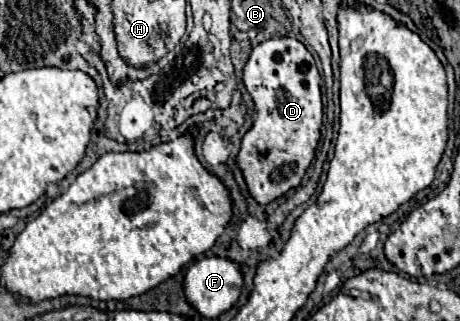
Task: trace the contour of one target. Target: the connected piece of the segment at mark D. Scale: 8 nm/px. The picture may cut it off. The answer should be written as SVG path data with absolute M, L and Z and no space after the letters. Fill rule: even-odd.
M272 38L252 50L242 82L254 102L256 116L252 128L242 136L236 166L244 176L248 194L264 206L296 188L314 158L322 126L320 74L302 42Z

